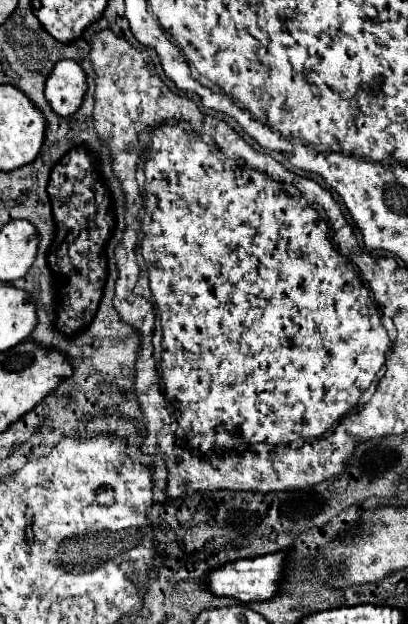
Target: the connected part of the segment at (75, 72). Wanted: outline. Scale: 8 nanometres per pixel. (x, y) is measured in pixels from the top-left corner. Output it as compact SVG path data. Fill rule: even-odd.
M71 59L59 61L45 83L45 97L49 99L51 107L61 117L73 115L83 103L85 93L87 93L87 77L83 67Z

